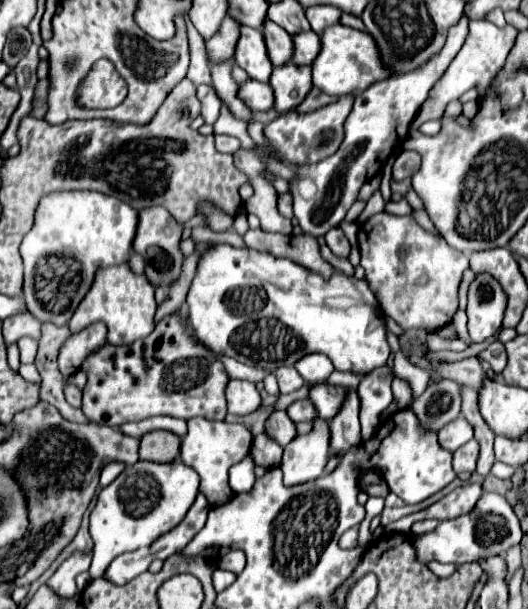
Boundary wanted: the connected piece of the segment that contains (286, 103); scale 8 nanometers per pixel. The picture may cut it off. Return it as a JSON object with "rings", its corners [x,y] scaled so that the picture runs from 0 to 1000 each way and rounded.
{"rings":[[[553,103],[519,110],[511,123],[511,143],[519,149],[519,179],[527,186],[545,186],[568,172],[591,143],[587,110],[564,110]]]}

